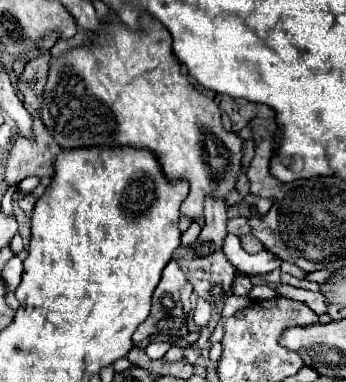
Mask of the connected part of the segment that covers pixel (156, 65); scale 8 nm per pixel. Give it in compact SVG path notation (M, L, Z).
M145 16L141 24L143 32L131 32L121 22L109 22L101 26L101 34L91 46L69 48L63 56L55 58L43 94L41 120L63 150L83 146L129 146L153 152L167 180L189 182L189 196L181 204L181 214L189 220L199 220L207 196L221 196L225 200L229 192L235 190L245 140L235 132L227 132L221 124L221 110L217 104L199 94L189 80L181 76L179 60L175 60L171 52L171 34L149 16Z

